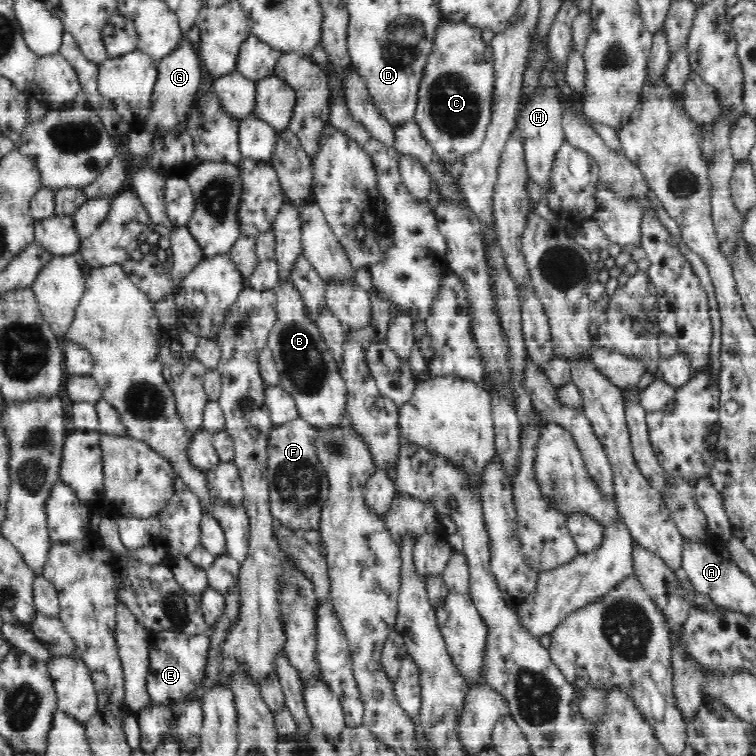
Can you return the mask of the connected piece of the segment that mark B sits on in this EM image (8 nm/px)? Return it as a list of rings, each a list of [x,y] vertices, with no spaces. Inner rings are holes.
[[[278,278],[272,291],[278,299],[274,304],[278,319],[268,336],[267,347],[273,352],[274,362],[280,373],[280,386],[292,395],[299,416],[308,425],[322,431],[336,429],[347,410],[347,390],[334,353],[326,347],[319,328],[307,315],[301,296],[297,294],[291,279],[280,282]]]

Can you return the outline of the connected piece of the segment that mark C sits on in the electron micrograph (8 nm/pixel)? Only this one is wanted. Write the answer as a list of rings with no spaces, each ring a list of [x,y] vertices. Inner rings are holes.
[[[443,21],[442,24],[436,29],[434,44],[432,46],[432,53],[429,57],[428,63],[424,68],[422,80],[420,80],[419,88],[419,102],[415,110],[414,122],[420,127],[423,137],[428,141],[428,144],[436,155],[440,157],[440,160],[445,161],[447,164],[452,162],[462,161],[467,155],[472,152],[476,152],[487,135],[488,124],[491,123],[492,118],[492,103],[494,103],[494,92],[495,92],[495,54],[492,50],[490,42],[484,42],[482,39],[482,30],[475,25],[466,24],[464,21]]]

